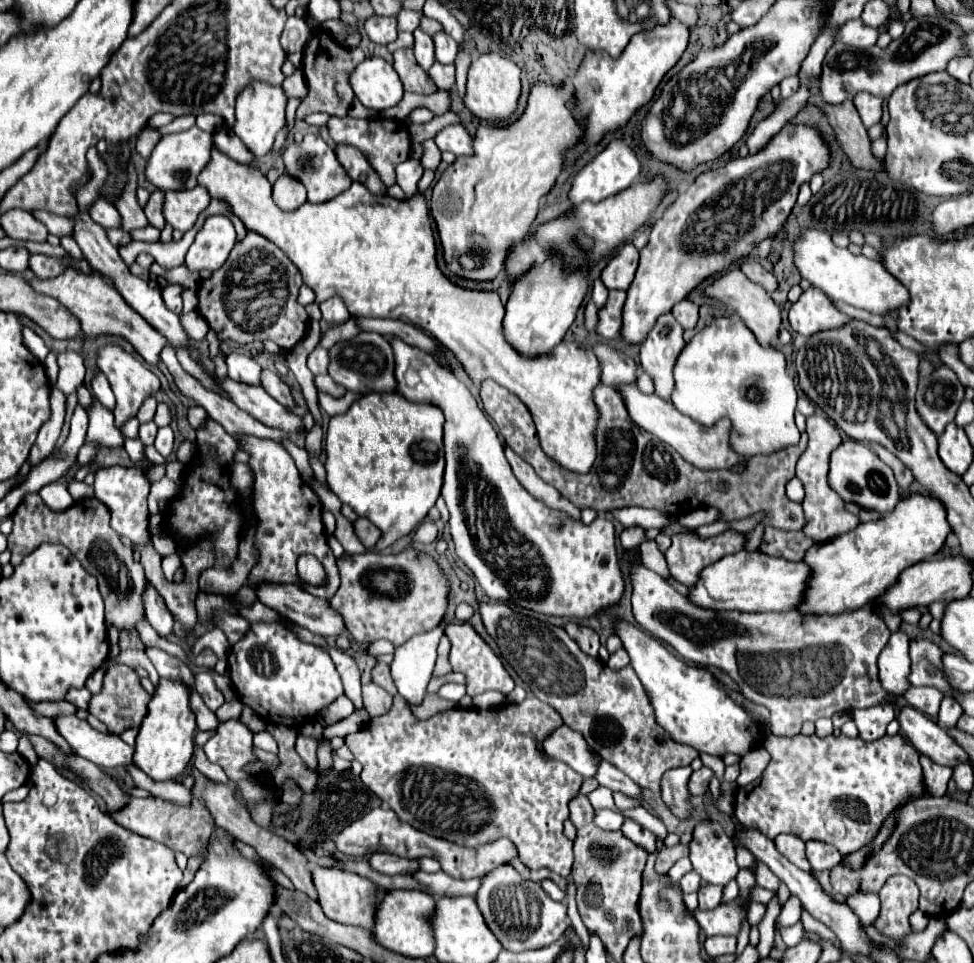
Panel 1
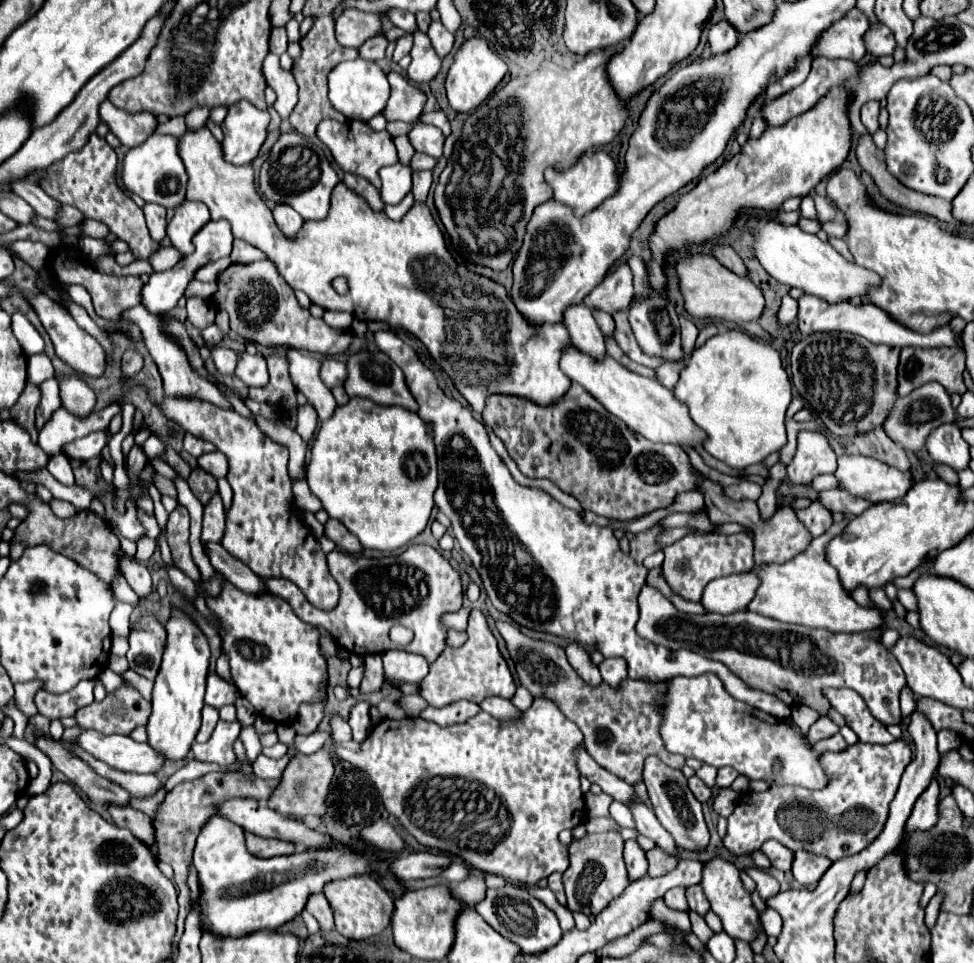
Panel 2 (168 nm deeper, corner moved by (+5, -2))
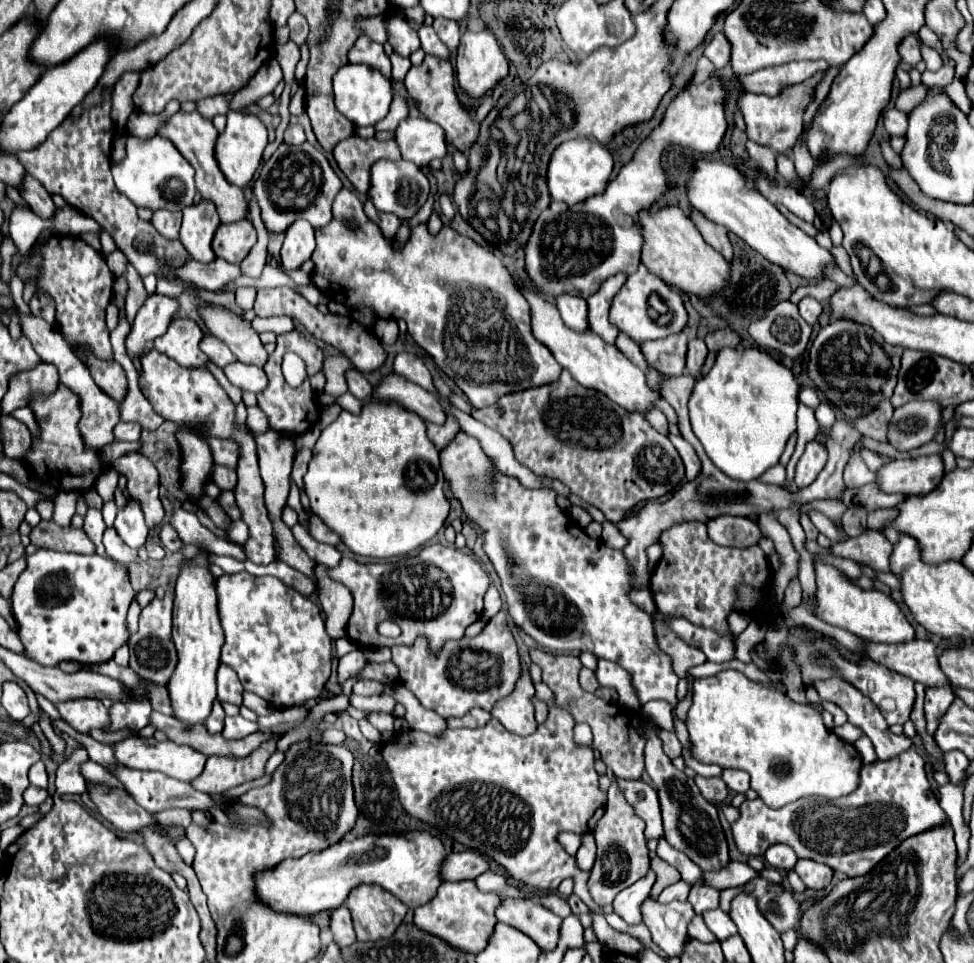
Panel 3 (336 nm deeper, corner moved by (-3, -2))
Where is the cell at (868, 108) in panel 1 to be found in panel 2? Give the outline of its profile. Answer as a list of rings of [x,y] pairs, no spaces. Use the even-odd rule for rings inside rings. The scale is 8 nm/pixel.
[[[868,101],[862,107],[862,123],[870,133],[878,131],[878,111],[880,111],[880,103],[878,101]]]

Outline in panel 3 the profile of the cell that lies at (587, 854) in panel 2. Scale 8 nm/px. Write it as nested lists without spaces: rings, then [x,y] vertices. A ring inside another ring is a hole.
[[[616,777],[612,779],[612,785],[608,789],[606,813],[594,827],[592,835],[598,845],[598,857],[592,867],[588,887],[598,905],[608,905],[624,887],[628,887],[628,883],[636,883],[650,869],[650,857],[648,857],[648,847],[644,839],[644,821],[636,817],[634,809],[624,799],[622,791],[618,789]]]

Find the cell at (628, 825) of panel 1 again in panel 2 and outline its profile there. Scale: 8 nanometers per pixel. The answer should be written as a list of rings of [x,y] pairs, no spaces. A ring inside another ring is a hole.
[[[636,839],[626,841],[626,849],[624,849],[624,861],[628,867],[628,875],[632,881],[640,879],[646,875],[648,871],[648,859],[646,859],[646,851],[638,845]]]

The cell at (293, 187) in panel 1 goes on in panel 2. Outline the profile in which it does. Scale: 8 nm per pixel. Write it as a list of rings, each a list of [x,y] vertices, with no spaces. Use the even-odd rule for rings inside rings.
[[[276,203],[274,209],[272,209],[272,213],[274,213],[274,219],[276,219],[280,231],[286,237],[294,237],[298,233],[298,229],[302,227],[304,219],[290,205],[286,205],[286,203]]]

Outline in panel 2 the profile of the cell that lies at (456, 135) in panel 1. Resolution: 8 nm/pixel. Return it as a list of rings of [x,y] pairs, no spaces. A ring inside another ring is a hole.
[[[416,121],[412,131],[408,133],[408,137],[410,137],[410,141],[412,141],[416,151],[428,153],[428,155],[432,155],[436,159],[442,155],[442,147],[444,147],[446,137],[444,137],[444,133],[438,127],[424,125],[424,123]]]

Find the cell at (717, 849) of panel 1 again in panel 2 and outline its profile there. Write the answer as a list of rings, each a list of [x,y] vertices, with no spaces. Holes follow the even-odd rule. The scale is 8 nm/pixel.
[[[712,857],[708,861],[702,863],[704,865],[704,871],[702,871],[702,889],[704,889],[704,895],[708,897],[710,905],[712,905],[712,911],[716,915],[720,915],[722,919],[722,925],[724,925],[724,931],[730,935],[730,937],[740,937],[744,941],[750,941],[754,937],[754,931],[758,927],[758,921],[760,921],[760,915],[756,913],[756,909],[752,907],[752,899],[750,899],[750,893],[742,887],[742,879],[740,879],[740,871],[734,863],[722,859],[722,857]]]

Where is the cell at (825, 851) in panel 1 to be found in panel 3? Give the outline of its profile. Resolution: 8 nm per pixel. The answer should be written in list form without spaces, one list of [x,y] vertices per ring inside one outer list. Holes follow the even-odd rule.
[[[800,859],[794,867],[798,877],[804,881],[808,889],[826,889],[832,881],[832,869],[824,867],[824,863],[816,863],[812,859]]]

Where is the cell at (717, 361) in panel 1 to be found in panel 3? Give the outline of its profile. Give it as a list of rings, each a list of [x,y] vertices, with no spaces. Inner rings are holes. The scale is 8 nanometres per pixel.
[[[726,347],[718,353],[712,371],[696,383],[688,407],[692,431],[704,445],[708,459],[730,479],[752,481],[780,461],[788,437],[796,431],[798,383],[786,367],[782,367],[764,351]]]

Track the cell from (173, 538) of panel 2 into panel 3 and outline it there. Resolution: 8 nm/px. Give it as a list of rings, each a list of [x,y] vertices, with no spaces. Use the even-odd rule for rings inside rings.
[[[162,523],[160,525],[160,531],[158,531],[158,537],[160,537],[160,545],[168,551],[178,551],[180,549],[180,539],[176,539],[176,531],[172,531],[172,527],[168,527],[168,523]]]

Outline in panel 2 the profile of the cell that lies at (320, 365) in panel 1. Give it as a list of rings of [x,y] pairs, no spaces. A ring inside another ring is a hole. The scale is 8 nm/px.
[[[332,355],[322,359],[320,365],[320,379],[324,381],[326,387],[334,387],[334,385],[342,385],[344,383],[344,375],[346,375],[346,367],[344,367],[344,359],[340,357],[340,361]]]

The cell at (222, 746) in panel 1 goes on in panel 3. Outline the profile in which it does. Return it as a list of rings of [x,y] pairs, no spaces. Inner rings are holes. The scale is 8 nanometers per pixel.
[[[236,715],[236,717],[226,717],[224,721],[224,731],[222,735],[226,739],[242,739],[254,731],[258,731],[258,723],[252,723],[252,721],[246,721],[242,715]]]

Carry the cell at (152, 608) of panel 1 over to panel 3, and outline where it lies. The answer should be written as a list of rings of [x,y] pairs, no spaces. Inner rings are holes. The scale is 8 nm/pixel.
[[[106,529],[104,531],[102,543],[106,547],[108,557],[112,557],[112,559],[116,559],[120,563],[136,563],[138,561],[138,555],[132,555],[132,551],[128,551],[128,547],[124,547],[124,543],[120,543],[120,539],[118,539],[114,529]]]

